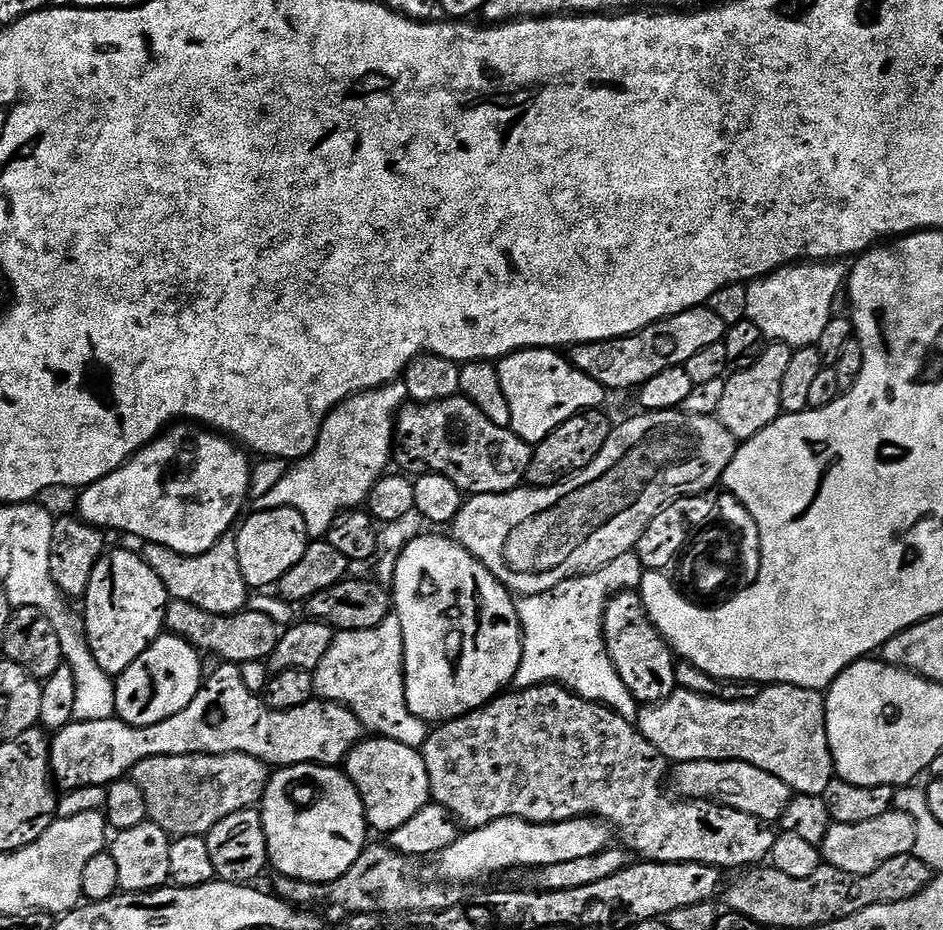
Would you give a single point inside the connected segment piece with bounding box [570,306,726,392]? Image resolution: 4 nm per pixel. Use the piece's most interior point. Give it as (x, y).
(627, 363)

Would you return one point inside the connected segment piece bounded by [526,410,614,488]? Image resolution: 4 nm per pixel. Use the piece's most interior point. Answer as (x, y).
(569, 448)

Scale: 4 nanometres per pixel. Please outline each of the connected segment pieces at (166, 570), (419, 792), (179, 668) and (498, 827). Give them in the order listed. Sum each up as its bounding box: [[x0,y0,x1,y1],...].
[[142,535,250,616],[346,738,432,834],[116,634,202,728],[438,816,609,886]]

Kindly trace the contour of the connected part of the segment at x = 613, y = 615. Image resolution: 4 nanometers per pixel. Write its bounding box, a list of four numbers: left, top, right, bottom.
[604,591,678,705]

